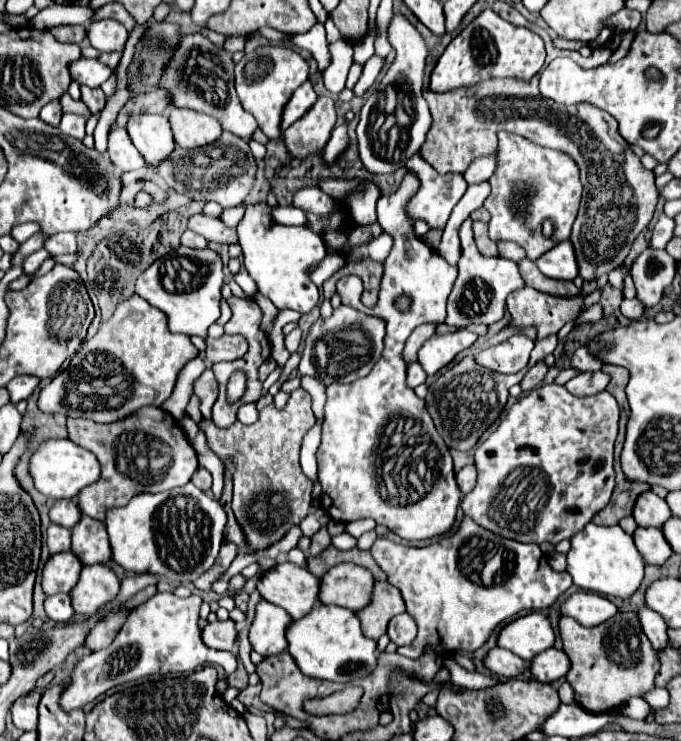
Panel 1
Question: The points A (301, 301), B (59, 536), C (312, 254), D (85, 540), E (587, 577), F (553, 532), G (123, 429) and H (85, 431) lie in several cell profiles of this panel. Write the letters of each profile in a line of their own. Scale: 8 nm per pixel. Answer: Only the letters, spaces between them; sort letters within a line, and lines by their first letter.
A C
B
D
E
F
G H

